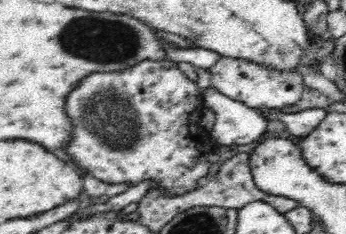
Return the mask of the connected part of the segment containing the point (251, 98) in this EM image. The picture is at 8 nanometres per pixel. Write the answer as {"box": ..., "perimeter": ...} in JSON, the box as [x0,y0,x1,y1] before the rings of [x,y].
{"box":[208,57,304,109],"perimeter":[[[220,57],[214,66],[208,69],[211,74],[211,84],[230,98],[244,102],[249,108],[282,109],[291,107],[303,98],[304,83],[302,74],[292,71],[290,73],[277,73],[274,70],[265,69],[253,62],[234,58]]]}

